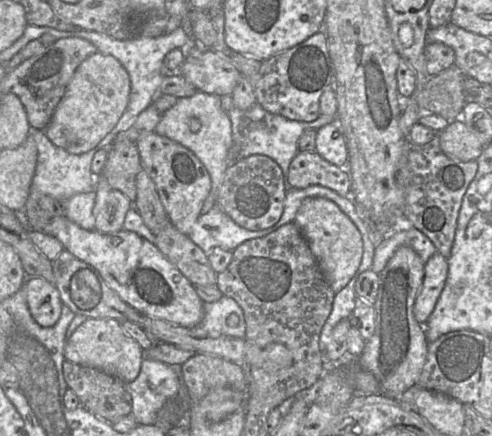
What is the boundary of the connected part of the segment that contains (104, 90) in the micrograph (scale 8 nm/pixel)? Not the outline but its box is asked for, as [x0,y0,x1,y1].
[43,52,130,153]

